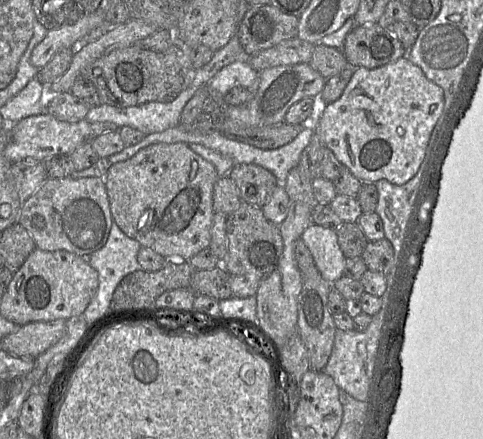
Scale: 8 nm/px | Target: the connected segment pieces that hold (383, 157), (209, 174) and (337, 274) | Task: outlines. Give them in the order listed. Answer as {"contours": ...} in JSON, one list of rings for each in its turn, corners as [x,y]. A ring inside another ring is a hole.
{"contours":[[[[405,55],[377,68],[354,68],[342,95],[332,103],[320,105],[315,132],[321,143],[362,183],[387,180],[395,185],[404,185],[415,176],[424,159],[431,131],[443,106],[443,90],[427,79],[423,71]]],[[[186,143],[147,146],[130,159],[112,164],[104,176],[113,222],[142,247],[149,247],[167,259],[189,261],[210,245],[213,187],[218,177],[214,165],[192,151]]],[[[311,223],[302,233],[301,239],[326,281],[334,283],[343,276],[346,258],[338,244],[336,230]]]]}

